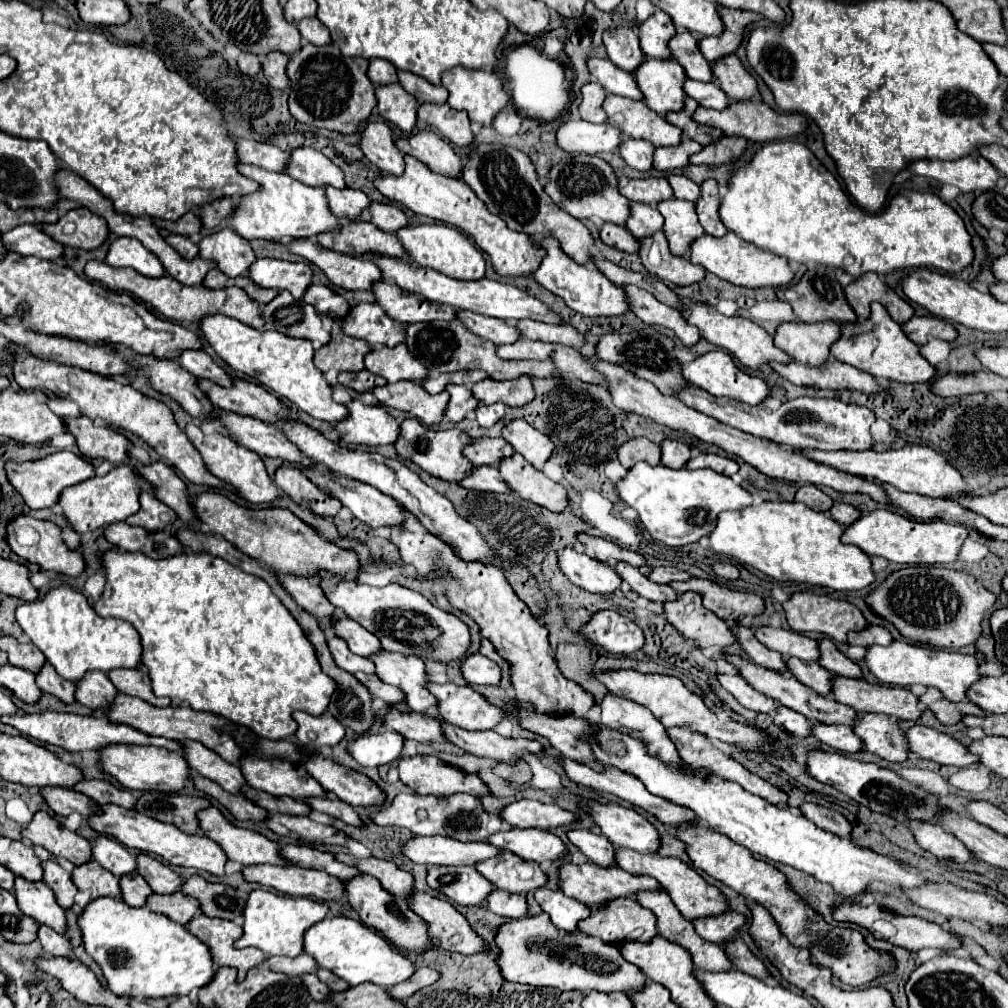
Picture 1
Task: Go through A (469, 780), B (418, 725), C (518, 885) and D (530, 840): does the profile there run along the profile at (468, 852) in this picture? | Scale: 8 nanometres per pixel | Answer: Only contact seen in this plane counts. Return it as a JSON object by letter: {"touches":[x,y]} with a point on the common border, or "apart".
{"A":"apart","B":"apart","C":{"touches":[489,858]},"D":{"touches":[495,845]}}

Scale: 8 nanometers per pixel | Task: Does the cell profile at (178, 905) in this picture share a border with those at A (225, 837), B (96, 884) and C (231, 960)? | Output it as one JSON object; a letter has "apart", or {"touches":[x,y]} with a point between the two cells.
{"A":"apart","B":"apart","C":{"touches":[192,918]}}

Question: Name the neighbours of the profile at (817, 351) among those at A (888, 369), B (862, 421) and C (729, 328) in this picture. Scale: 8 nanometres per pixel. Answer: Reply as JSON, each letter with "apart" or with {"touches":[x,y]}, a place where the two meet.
{"A":{"touches":[835,341]},"B":"apart","C":{"touches":[781,349]}}

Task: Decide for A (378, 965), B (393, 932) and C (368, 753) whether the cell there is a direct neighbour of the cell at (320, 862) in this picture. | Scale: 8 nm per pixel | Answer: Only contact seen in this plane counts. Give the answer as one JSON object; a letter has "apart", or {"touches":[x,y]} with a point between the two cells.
{"A":"apart","B":{"touches":[352,878]},"C":"apart"}

